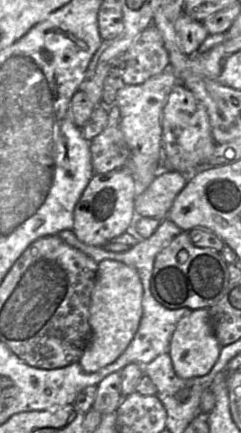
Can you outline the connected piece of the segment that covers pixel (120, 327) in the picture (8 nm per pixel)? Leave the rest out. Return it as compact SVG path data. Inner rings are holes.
M115 260L98 264L97 280L91 295L89 323L91 335L79 364L86 373L93 373L113 363L128 347L142 318L143 286L135 269Z

